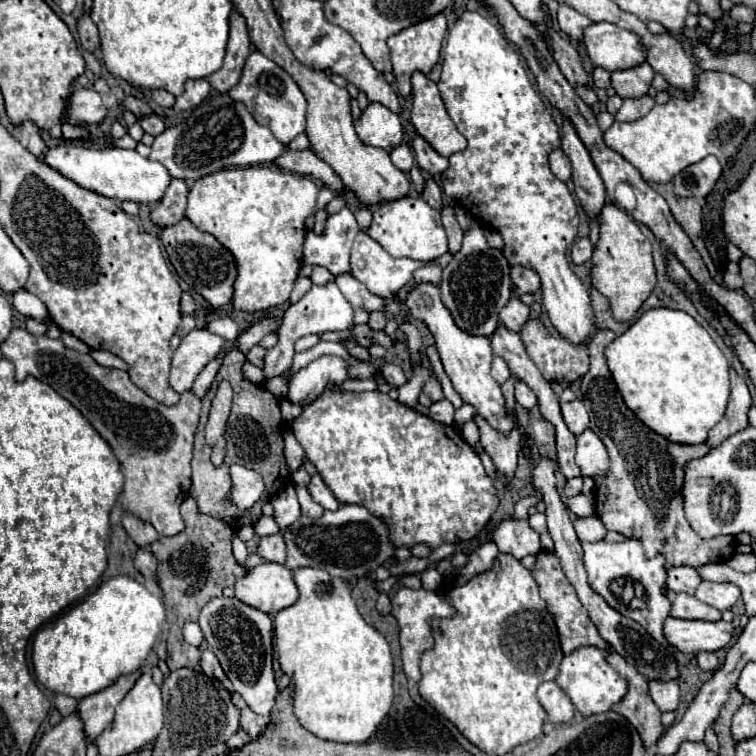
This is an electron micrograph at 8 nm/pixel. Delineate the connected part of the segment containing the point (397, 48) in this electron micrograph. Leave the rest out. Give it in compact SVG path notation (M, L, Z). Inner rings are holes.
M438 13L430 19L424 19L408 29L402 29L400 33L392 35L388 39L388 47L392 51L392 65L394 65L394 75L396 75L396 85L402 97L408 97L412 87L410 87L410 77L414 71L422 71L424 75L430 73L430 69L438 63L442 41L447 32L447 20L444 13Z

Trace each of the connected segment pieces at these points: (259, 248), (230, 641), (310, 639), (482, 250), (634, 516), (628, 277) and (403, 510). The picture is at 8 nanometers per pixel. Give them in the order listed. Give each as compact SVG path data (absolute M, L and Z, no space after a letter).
M254 165L222 169L198 179L188 193L186 217L200 229L214 235L238 263L238 279L234 283L234 307L254 313L288 301L298 269L302 263L302 243L306 237L306 219L316 209L318 187L310 177L282 171L276 165Z
M218 597L206 603L200 611L198 619L204 637L210 649L216 653L224 673L228 675L234 691L242 695L248 707L268 717L270 707L274 707L274 695L278 695L278 687L272 671L272 621L266 613L242 603L240 599Z
M312 567L294 571L300 599L278 611L274 635L280 669L290 677L298 723L320 739L364 743L388 715L394 699L394 663L382 633L358 613L348 585Z
M472 223L470 229L464 231L462 249L452 257L452 261L444 267L440 291L444 303L450 307L454 321L458 327L472 335L490 337L498 325L500 309L510 301L510 265L500 249L492 249L486 243L484 229L480 223Z
M598 329L592 335L592 339L588 341L590 369L580 379L582 395L586 395L586 399L590 401L590 429L602 439L610 457L610 471L604 477L594 477L596 517L600 517L606 529L618 531L624 537L640 539L646 555L662 553L668 567L676 563L726 563L730 559L730 553L734 555L736 539L730 539L728 535L716 537L714 551L714 539L710 541L698 537L686 521L682 509L682 471L690 459L706 455L708 445L670 443L650 431L640 419L636 419L636 415L622 401L606 367L604 347L614 337L616 335L610 329Z
M614 203L604 205L600 215L600 243L592 255L592 285L610 299L616 321L630 321L656 285L652 245L636 221Z
M326 389L300 417L296 417L292 431L334 497L340 503L362 505L372 515L380 517L388 525L394 547L412 549L414 545L424 543L430 545L430 549L436 549L442 543L468 541L484 529L498 507L498 493L492 479L486 475L480 457L462 435L412 407L392 401L386 393L340 393Z

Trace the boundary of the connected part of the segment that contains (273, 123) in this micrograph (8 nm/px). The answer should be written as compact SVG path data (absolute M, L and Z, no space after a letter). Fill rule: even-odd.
M254 51L248 55L244 69L242 69L242 77L240 77L238 85L234 85L228 91L228 95L234 101L242 101L250 109L250 113L254 113L254 117L258 121L268 125L268 129L272 131L272 135L276 139L282 139L282 143L290 143L306 127L306 99L304 99L300 87L284 69L280 69L274 61L266 59L260 51ZM262 79L266 79L266 87L260 85Z

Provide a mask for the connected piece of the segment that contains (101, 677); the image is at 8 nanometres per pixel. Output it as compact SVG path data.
M118 575L102 583L82 605L46 623L32 643L33 671L38 683L74 699L110 687L120 675L136 673L148 657L166 619L164 603L132 577Z

